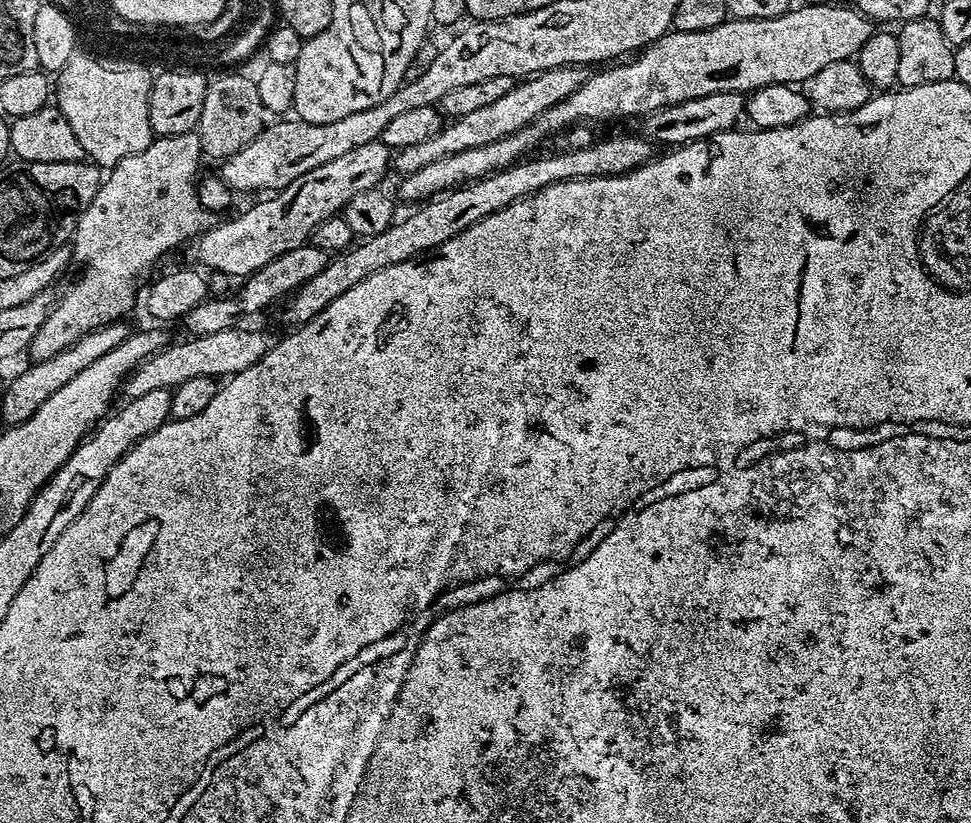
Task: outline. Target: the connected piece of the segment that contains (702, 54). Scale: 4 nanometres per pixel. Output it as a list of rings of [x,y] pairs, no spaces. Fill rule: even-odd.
[[[808,2],[805,8],[796,6],[774,18],[729,18],[710,30],[669,30],[665,33],[668,40],[662,36],[653,42],[656,48],[648,45],[635,58],[601,67],[598,70],[601,72],[589,75],[584,85],[570,98],[558,102],[522,130],[484,148],[462,150],[453,156],[438,158],[438,162],[430,162],[430,166],[404,176],[399,199],[424,202],[437,194],[479,180],[489,172],[508,168],[527,153],[524,152],[527,148],[542,143],[551,132],[560,134],[581,122],[620,120],[623,116],[643,118],[660,108],[712,95],[712,88],[716,88],[716,84],[720,84],[720,80],[724,80],[736,64],[740,64],[740,93],[743,94],[765,88],[767,84],[803,85],[810,74],[818,74],[818,70],[830,66],[830,62],[842,62],[857,56],[873,31],[873,21],[867,16],[856,11],[855,7],[843,8],[836,2],[826,6]]]

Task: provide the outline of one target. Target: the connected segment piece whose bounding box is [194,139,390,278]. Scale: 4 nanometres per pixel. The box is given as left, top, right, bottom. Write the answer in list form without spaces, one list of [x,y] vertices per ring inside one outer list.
[[[383,140],[366,142],[366,146],[354,146],[350,154],[322,162],[322,166],[314,166],[314,170],[299,180],[279,189],[273,195],[276,196],[273,200],[260,200],[245,212],[238,213],[233,220],[209,227],[195,239],[196,256],[205,264],[205,269],[213,268],[228,276],[247,278],[266,266],[266,262],[278,258],[278,254],[286,254],[286,250],[302,246],[319,224],[343,213],[354,194],[377,187],[388,168],[390,172],[390,149]]]

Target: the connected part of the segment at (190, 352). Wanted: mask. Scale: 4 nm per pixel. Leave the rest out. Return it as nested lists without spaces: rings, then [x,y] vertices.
[[[239,327],[218,330],[218,334],[206,334],[205,336],[192,336],[181,344],[175,342],[148,356],[137,364],[133,372],[129,372],[122,381],[122,392],[128,400],[142,398],[142,394],[150,394],[150,390],[169,390],[177,388],[186,378],[195,376],[215,376],[227,378],[235,376],[237,372],[246,370],[250,366],[259,364],[260,360],[275,345],[278,339],[277,333],[272,332],[240,332]]]

